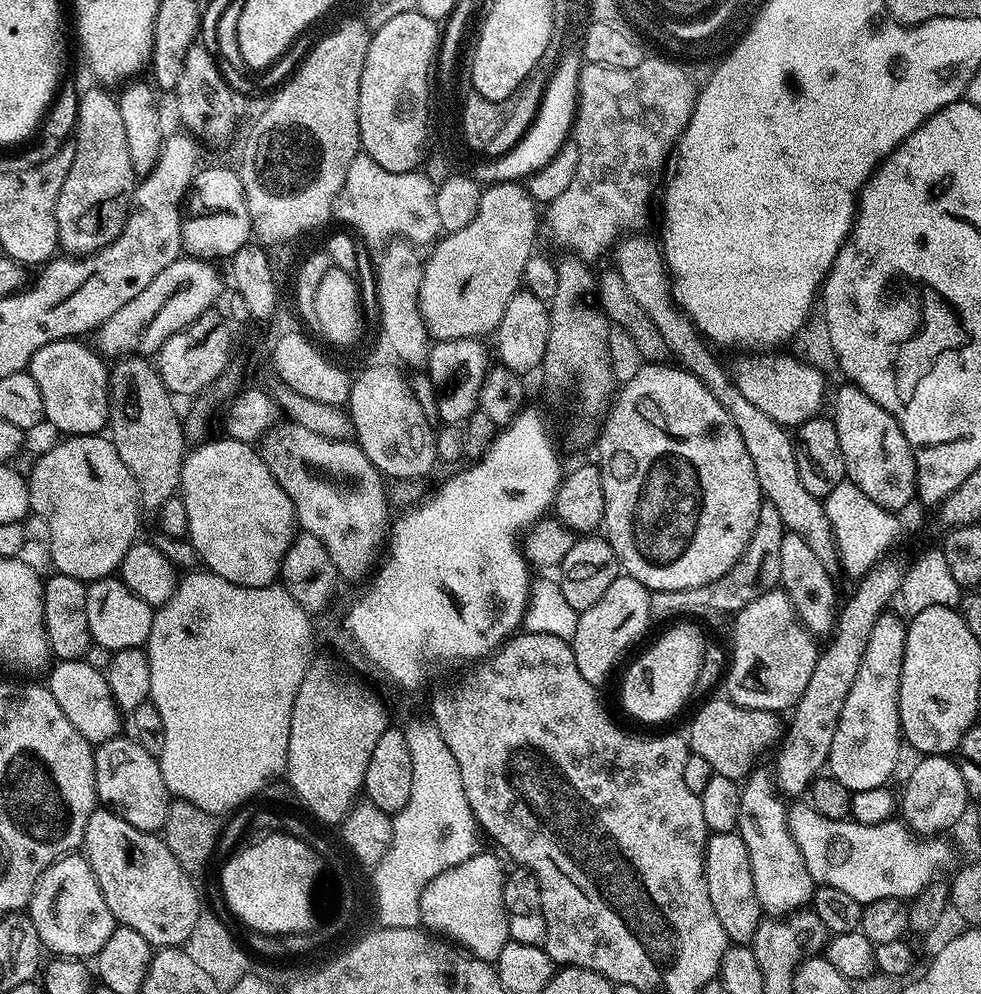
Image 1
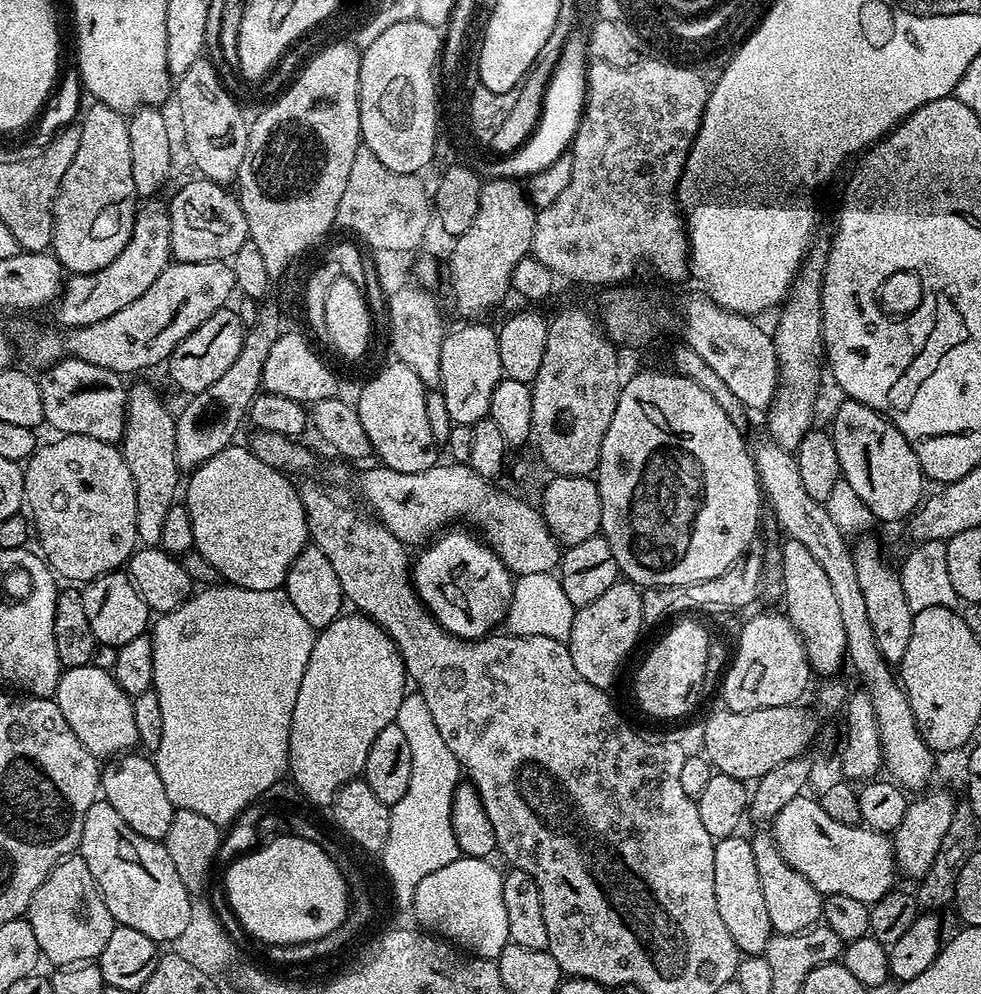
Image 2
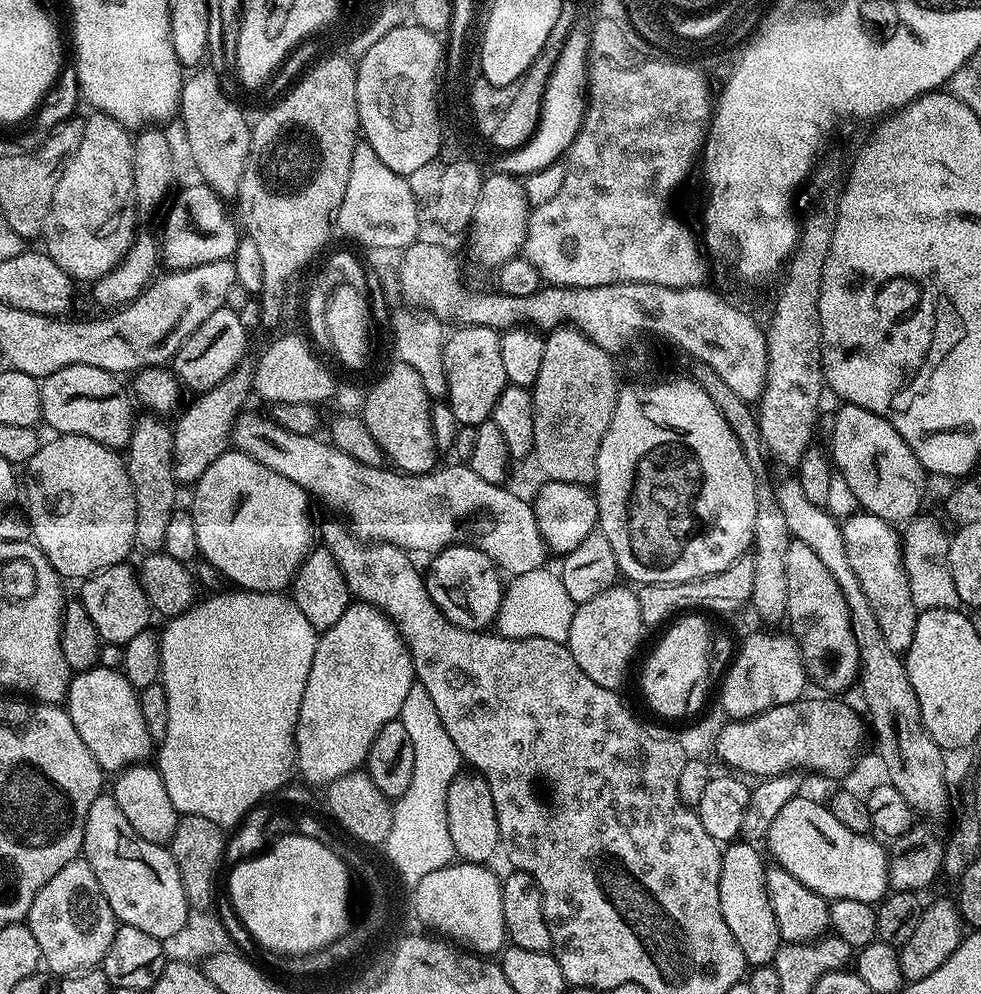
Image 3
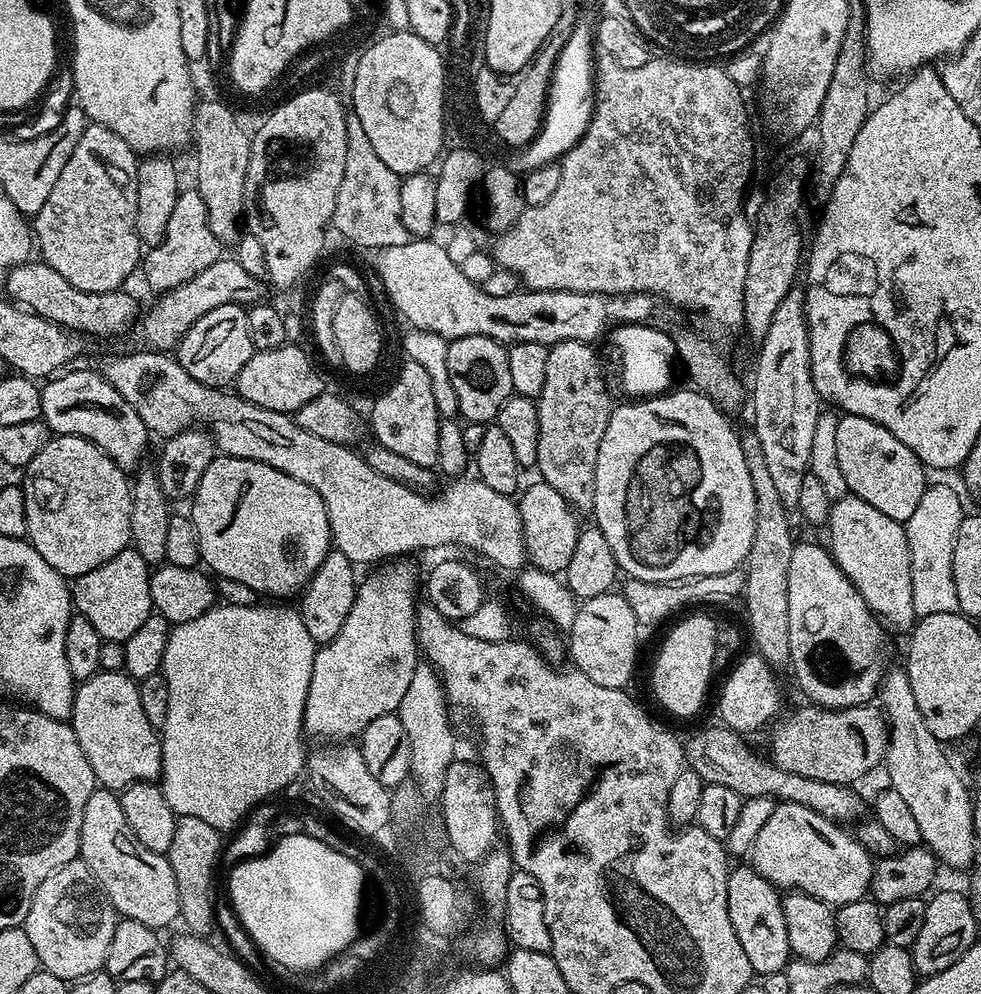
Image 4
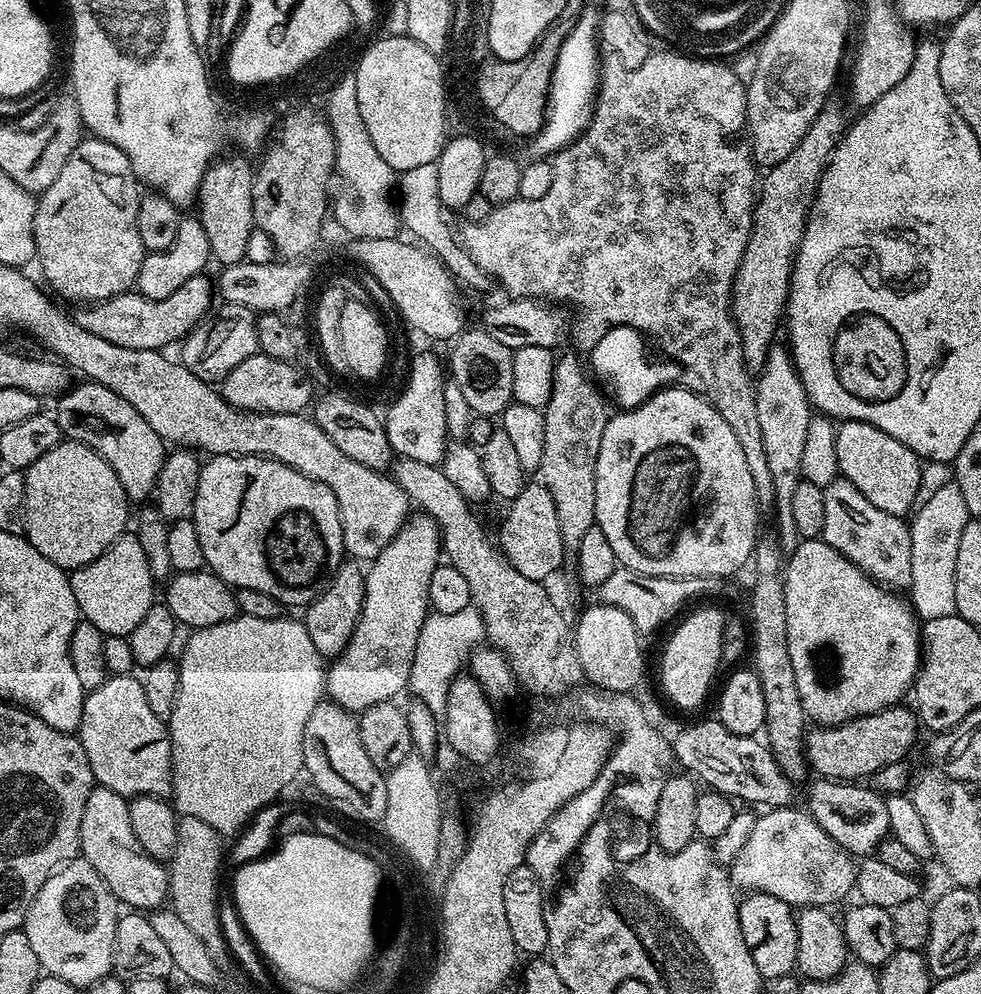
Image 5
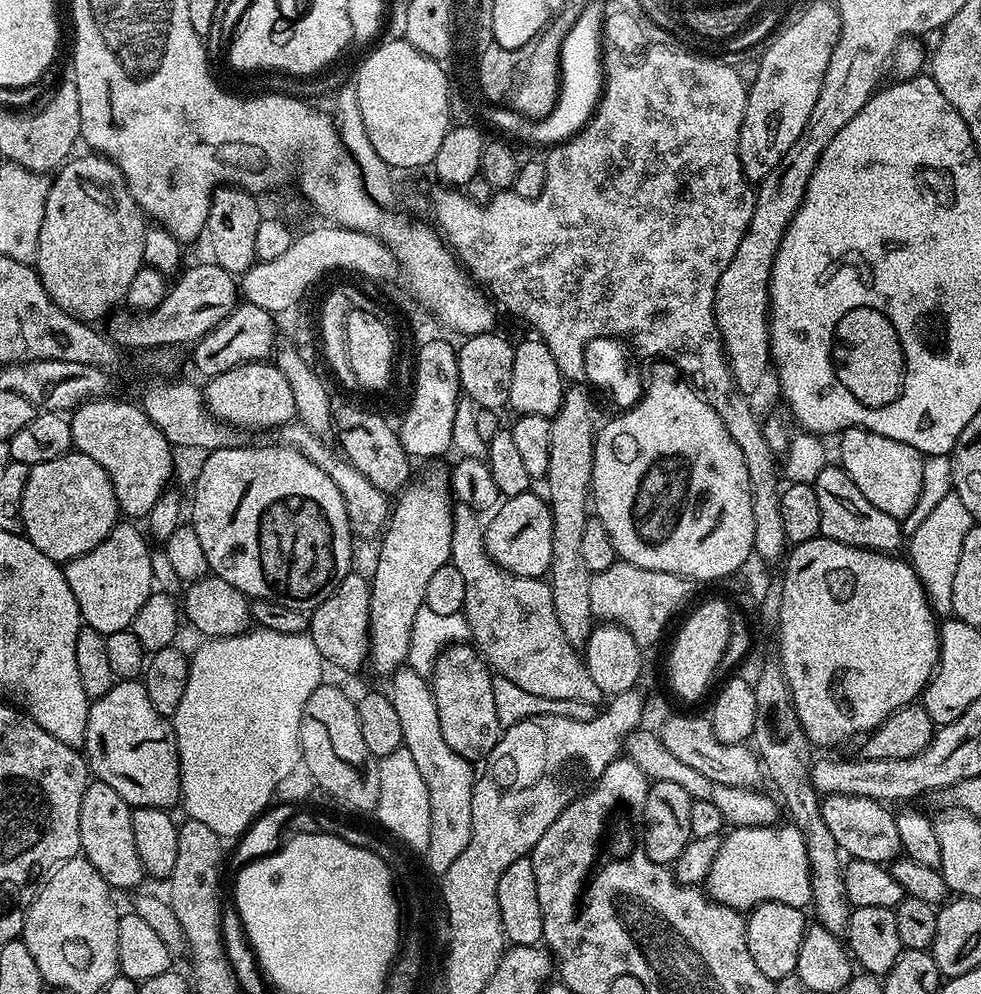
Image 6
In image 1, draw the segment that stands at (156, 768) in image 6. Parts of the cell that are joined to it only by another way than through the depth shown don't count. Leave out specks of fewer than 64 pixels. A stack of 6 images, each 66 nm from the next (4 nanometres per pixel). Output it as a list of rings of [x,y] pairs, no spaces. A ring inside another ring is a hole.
[[[62,660],[53,663],[46,686],[54,694],[58,706],[62,706],[62,714],[74,722],[74,730],[82,734],[88,743],[95,746],[113,740],[122,732],[122,713],[110,694],[108,678],[104,672],[94,670],[83,660]]]

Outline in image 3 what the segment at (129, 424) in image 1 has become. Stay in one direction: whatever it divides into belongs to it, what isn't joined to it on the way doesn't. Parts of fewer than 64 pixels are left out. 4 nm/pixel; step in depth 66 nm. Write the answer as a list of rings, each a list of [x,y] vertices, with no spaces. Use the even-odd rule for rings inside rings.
[[[144,414],[144,417],[135,421],[132,429],[132,438],[126,449],[126,463],[128,465],[128,473],[130,474],[130,482],[134,486],[134,506],[136,507],[136,521],[134,522],[134,530],[136,531],[136,543],[145,553],[151,554],[161,551],[166,542],[166,529],[170,523],[170,514],[178,511],[176,504],[176,490],[178,483],[172,473],[172,456],[171,451],[174,450],[172,442],[173,429],[167,424],[164,425],[163,419],[157,418],[152,414]]]

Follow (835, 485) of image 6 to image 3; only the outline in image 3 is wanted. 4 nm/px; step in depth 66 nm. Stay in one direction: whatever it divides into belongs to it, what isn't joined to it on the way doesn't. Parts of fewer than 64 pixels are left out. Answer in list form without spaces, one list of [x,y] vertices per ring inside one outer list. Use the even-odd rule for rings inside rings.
[[[863,510],[847,517],[842,527],[846,558],[850,558],[850,567],[862,586],[862,594],[866,594],[870,601],[874,618],[878,618],[882,638],[886,638],[890,650],[907,653],[910,642],[914,642],[914,626],[918,611],[910,594],[901,533],[887,520],[872,516]]]

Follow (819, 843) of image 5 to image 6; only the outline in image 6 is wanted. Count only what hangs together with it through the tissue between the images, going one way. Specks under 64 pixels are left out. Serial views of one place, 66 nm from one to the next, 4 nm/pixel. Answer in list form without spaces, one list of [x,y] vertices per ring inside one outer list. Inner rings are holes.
[[[792,822],[753,828],[733,827],[721,839],[706,877],[708,895],[718,903],[737,910],[751,910],[766,902],[782,902],[795,908],[812,904],[811,866],[808,864],[806,842]]]

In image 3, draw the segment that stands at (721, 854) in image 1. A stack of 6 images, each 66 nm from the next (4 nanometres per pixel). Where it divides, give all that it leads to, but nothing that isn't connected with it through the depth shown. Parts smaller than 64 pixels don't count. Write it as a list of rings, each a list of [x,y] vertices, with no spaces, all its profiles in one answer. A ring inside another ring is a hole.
[[[729,843],[722,852],[722,874],[718,882],[718,902],[722,902],[722,918],[726,918],[726,926],[730,926],[730,934],[734,934],[734,939],[738,941],[745,965],[748,966],[772,964],[782,943],[778,934],[778,918],[774,918],[774,906],[770,906],[770,898],[766,890],[765,857],[762,852],[760,857],[760,852],[756,848],[758,847],[755,843]]]

